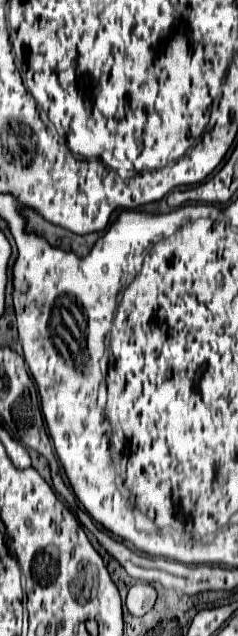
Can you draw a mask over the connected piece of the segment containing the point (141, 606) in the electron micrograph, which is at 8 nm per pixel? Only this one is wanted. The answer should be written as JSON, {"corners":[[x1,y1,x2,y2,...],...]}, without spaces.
{"corners":[[137,583,129,589,127,593,127,599,125,599,125,607,131,615,135,617,141,617,145,615,153,605,155,605,155,589,153,585,147,585,147,583]]}

